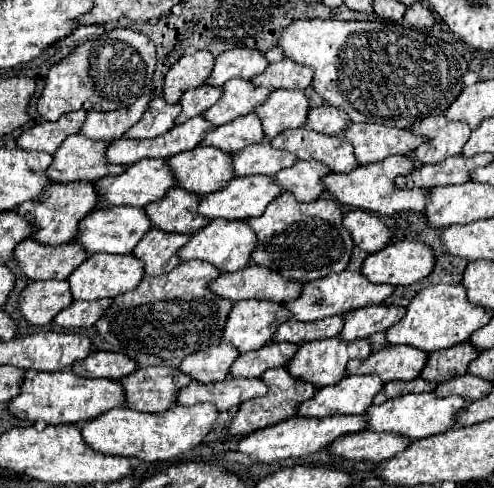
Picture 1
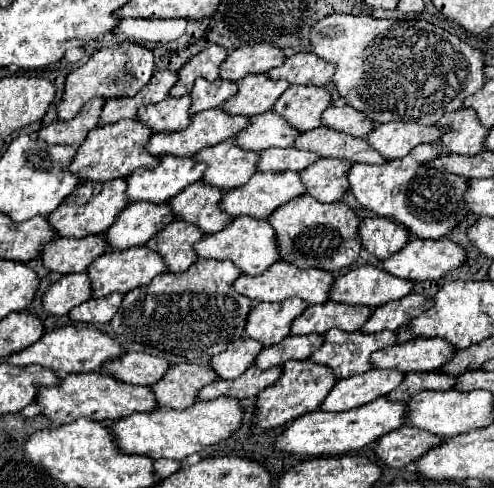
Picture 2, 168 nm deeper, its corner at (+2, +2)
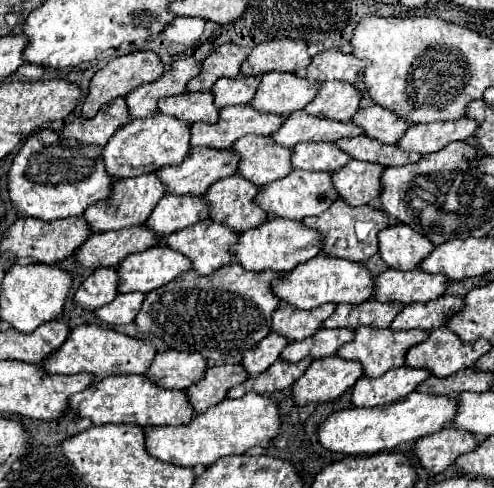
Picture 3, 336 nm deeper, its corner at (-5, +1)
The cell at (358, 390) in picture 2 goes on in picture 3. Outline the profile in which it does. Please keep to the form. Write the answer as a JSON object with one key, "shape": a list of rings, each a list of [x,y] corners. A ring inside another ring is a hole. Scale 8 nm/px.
{"shape":[[[396,367],[378,379],[360,377],[352,387],[352,407],[374,407],[400,401],[404,395],[412,393],[426,377],[428,369]]]}

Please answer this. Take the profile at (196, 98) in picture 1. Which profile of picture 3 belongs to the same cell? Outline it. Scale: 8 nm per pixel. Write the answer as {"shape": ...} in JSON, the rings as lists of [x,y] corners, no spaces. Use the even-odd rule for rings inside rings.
{"shape":[[[222,77],[212,85],[214,105],[222,109],[226,105],[250,103],[252,95],[256,93],[256,87],[258,87],[256,77],[234,77],[234,79]]]}

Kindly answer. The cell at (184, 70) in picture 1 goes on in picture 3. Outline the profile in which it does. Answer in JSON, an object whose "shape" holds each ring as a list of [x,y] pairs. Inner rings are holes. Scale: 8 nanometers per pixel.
{"shape":[[[228,43],[220,45],[216,51],[212,51],[204,61],[200,73],[188,83],[188,91],[210,91],[212,83],[220,77],[236,77],[240,73],[240,65],[246,59],[246,55],[240,51],[240,47]]]}

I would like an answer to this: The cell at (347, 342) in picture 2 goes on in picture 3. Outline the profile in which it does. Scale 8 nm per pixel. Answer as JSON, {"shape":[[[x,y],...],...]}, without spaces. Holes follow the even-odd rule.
{"shape":[[[358,327],[354,331],[354,339],[338,349],[338,357],[348,361],[360,361],[362,371],[366,377],[382,377],[386,371],[404,365],[404,355],[410,347],[424,341],[428,337],[428,331],[392,331],[392,329],[370,329],[370,327]]]}

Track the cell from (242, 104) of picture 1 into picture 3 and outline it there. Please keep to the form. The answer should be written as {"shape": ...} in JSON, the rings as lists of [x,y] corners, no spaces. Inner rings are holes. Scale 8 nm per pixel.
{"shape":[[[264,73],[250,105],[262,113],[290,115],[308,105],[318,87],[318,83],[300,79],[294,73]]]}

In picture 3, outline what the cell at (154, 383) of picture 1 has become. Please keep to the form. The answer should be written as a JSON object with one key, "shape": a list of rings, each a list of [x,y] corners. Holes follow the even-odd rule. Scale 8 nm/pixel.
{"shape":[[[214,365],[204,371],[204,377],[190,385],[186,391],[188,401],[196,413],[204,413],[208,407],[220,403],[226,397],[226,391],[234,385],[246,381],[248,375],[240,365]]]}

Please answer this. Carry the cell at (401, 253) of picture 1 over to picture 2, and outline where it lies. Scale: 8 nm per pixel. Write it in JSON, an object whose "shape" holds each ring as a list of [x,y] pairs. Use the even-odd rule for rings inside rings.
{"shape":[[[411,238],[409,244],[393,254],[391,258],[383,260],[383,270],[409,280],[439,280],[451,270],[463,266],[467,260],[467,252],[443,238],[443,240],[419,240]]]}

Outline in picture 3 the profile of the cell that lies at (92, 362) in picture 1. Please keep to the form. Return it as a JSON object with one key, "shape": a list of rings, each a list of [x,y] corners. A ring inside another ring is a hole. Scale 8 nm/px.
{"shape":[[[166,351],[156,353],[152,365],[146,371],[146,377],[158,387],[166,389],[186,389],[196,383],[206,369],[202,355],[186,351]]]}

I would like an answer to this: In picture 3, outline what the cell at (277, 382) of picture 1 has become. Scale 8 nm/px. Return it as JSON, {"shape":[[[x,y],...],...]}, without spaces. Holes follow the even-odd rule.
{"shape":[[[324,357],[312,361],[306,373],[294,383],[292,399],[296,405],[326,403],[338,399],[348,387],[352,387],[362,375],[362,367],[356,361],[344,361],[340,357]]]}

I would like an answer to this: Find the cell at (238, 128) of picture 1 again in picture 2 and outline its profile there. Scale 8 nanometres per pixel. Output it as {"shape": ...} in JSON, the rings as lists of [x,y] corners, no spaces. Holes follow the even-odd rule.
{"shape":[[[275,112],[257,114],[251,118],[251,126],[241,130],[235,136],[235,142],[247,150],[265,150],[265,148],[289,148],[295,144],[295,138],[301,132],[293,130],[285,118]]]}

